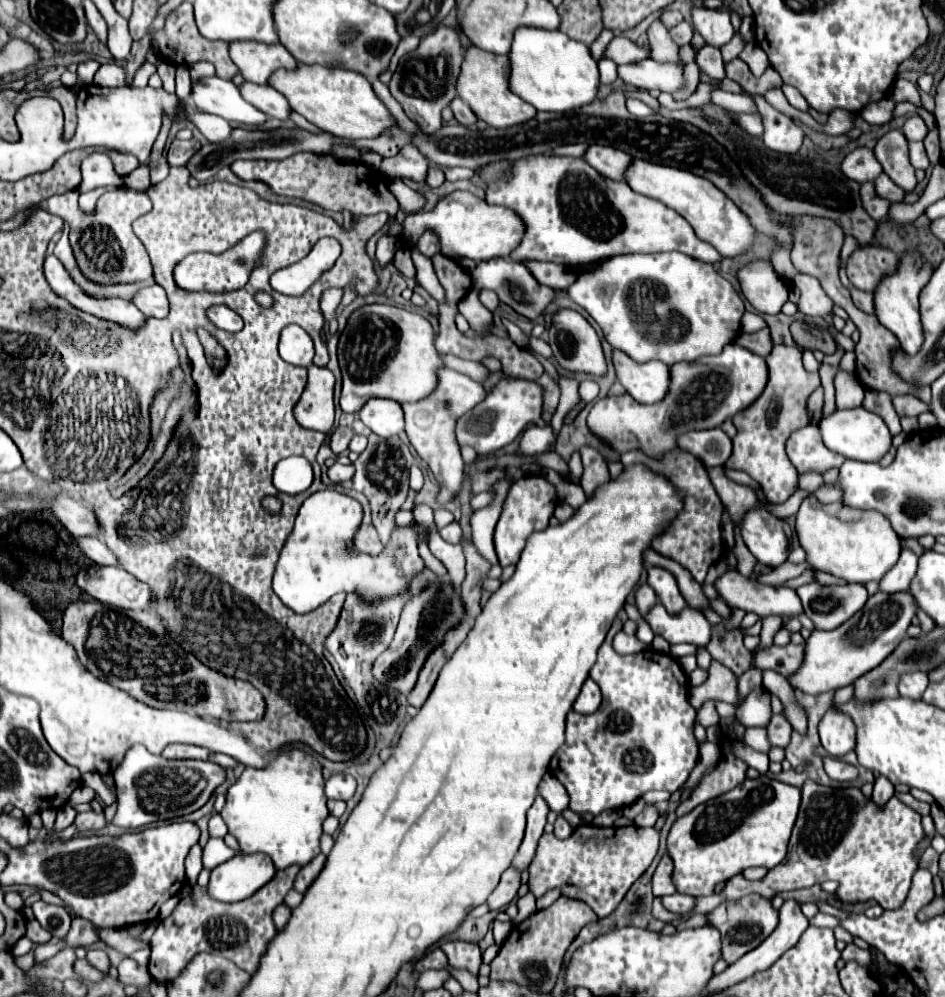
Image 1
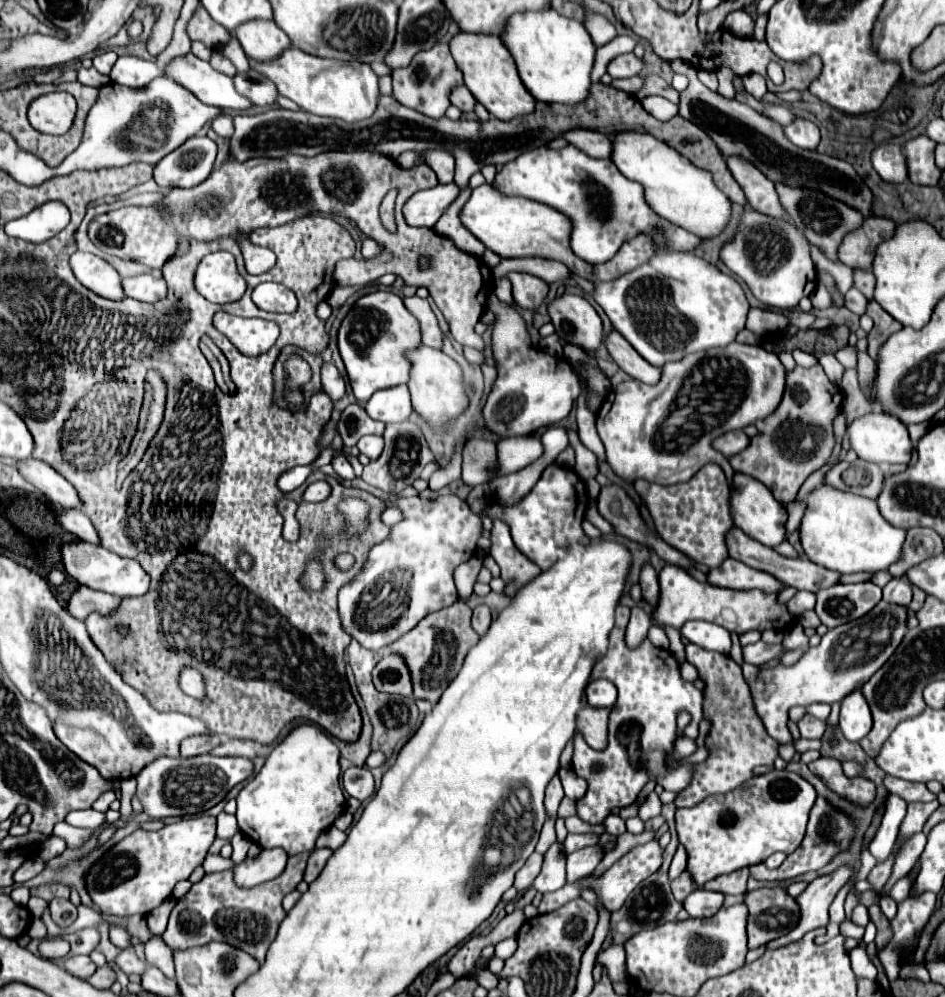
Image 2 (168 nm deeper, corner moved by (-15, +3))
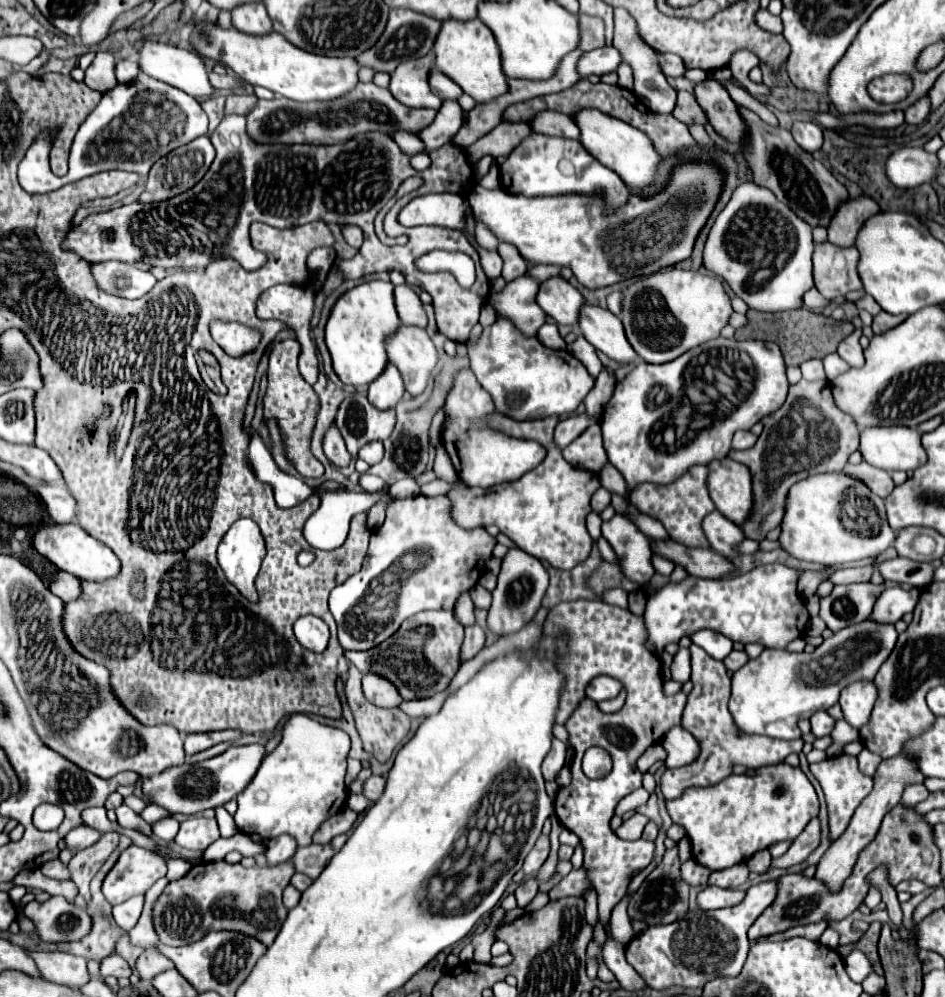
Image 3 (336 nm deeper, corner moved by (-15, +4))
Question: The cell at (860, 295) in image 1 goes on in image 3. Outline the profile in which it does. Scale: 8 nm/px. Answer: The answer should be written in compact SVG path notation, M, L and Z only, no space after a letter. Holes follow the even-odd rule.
M831 242L817 244L813 252L815 288L827 300L863 288L861 278L857 274L857 262L859 252L853 246L841 248Z

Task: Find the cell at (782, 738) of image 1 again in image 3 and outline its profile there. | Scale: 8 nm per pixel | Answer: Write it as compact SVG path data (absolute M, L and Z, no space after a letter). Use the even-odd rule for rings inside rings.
M815 712L811 716L811 730L817 738L831 734L833 728L835 728L835 720L827 712Z

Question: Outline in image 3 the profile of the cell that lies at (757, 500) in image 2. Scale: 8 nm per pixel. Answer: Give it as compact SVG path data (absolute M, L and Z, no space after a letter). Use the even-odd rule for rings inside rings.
M725 456L721 460L713 460L707 468L707 488L715 508L735 524L745 522L753 506L751 476L747 466Z

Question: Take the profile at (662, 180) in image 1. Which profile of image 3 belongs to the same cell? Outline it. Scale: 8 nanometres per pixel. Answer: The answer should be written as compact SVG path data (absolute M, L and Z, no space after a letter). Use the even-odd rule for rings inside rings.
M595 108L579 110L571 118L579 126L579 132L581 132L579 134L579 142L583 144L583 148L595 160L599 160L607 168L615 170L619 174L619 178L623 178L623 182L629 188L641 190L643 186L651 186L653 184L655 164L661 160L661 156L655 152L655 148L651 146L651 140L647 140L647 136L643 132L639 132L633 126L625 124L623 120L613 118L609 114L603 114L601 110L595 110Z

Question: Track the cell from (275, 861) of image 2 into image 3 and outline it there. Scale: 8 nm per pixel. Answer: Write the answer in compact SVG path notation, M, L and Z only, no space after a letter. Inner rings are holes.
M281 834L273 840L267 842L267 860L269 860L269 866L277 866L285 860L289 860L297 850L297 842L295 838L291 838L289 834Z

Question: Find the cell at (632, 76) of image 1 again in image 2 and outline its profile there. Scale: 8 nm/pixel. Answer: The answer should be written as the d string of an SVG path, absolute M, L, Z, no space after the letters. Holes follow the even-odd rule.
M635 53L619 55L619 59L613 59L607 65L607 73L613 79L627 79L633 75L641 75L643 69L645 69L645 61L641 57L635 57Z

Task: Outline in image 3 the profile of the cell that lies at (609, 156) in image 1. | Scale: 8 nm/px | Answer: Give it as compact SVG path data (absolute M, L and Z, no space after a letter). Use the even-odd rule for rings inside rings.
M543 110L533 116L529 122L533 132L547 134L547 136L563 136L563 138L579 138L579 128L575 126L573 118L567 118L567 114L559 114L555 110Z

